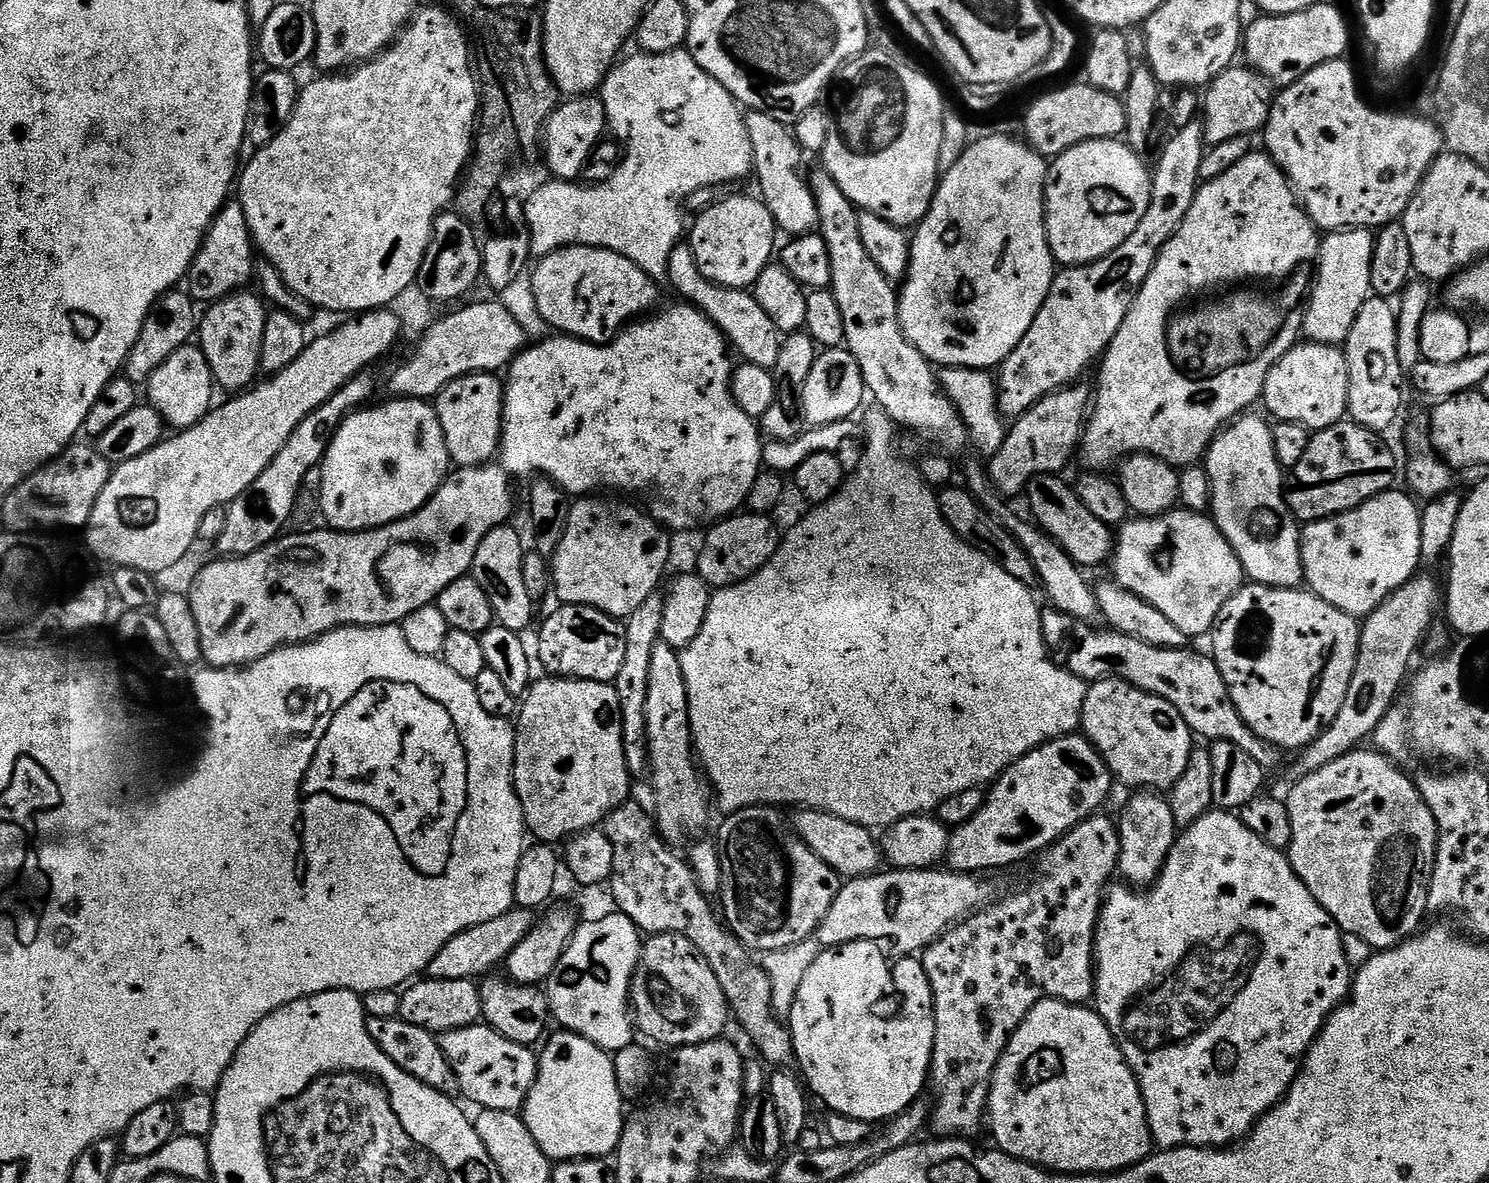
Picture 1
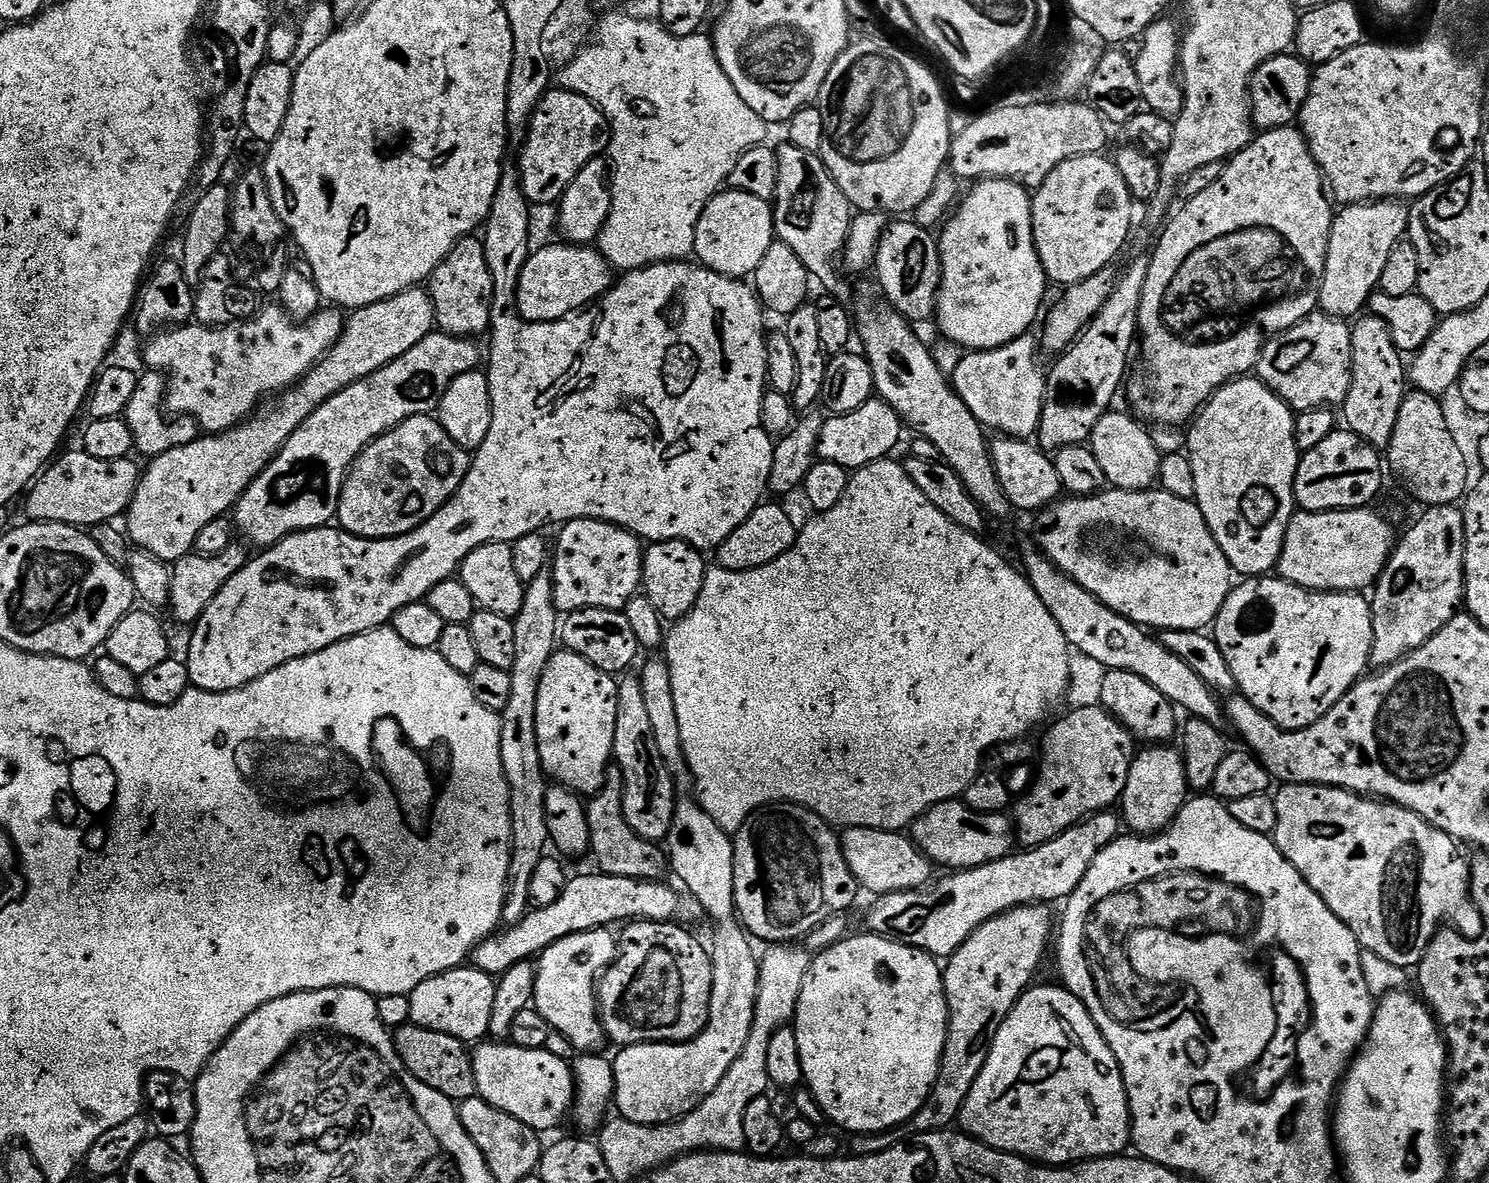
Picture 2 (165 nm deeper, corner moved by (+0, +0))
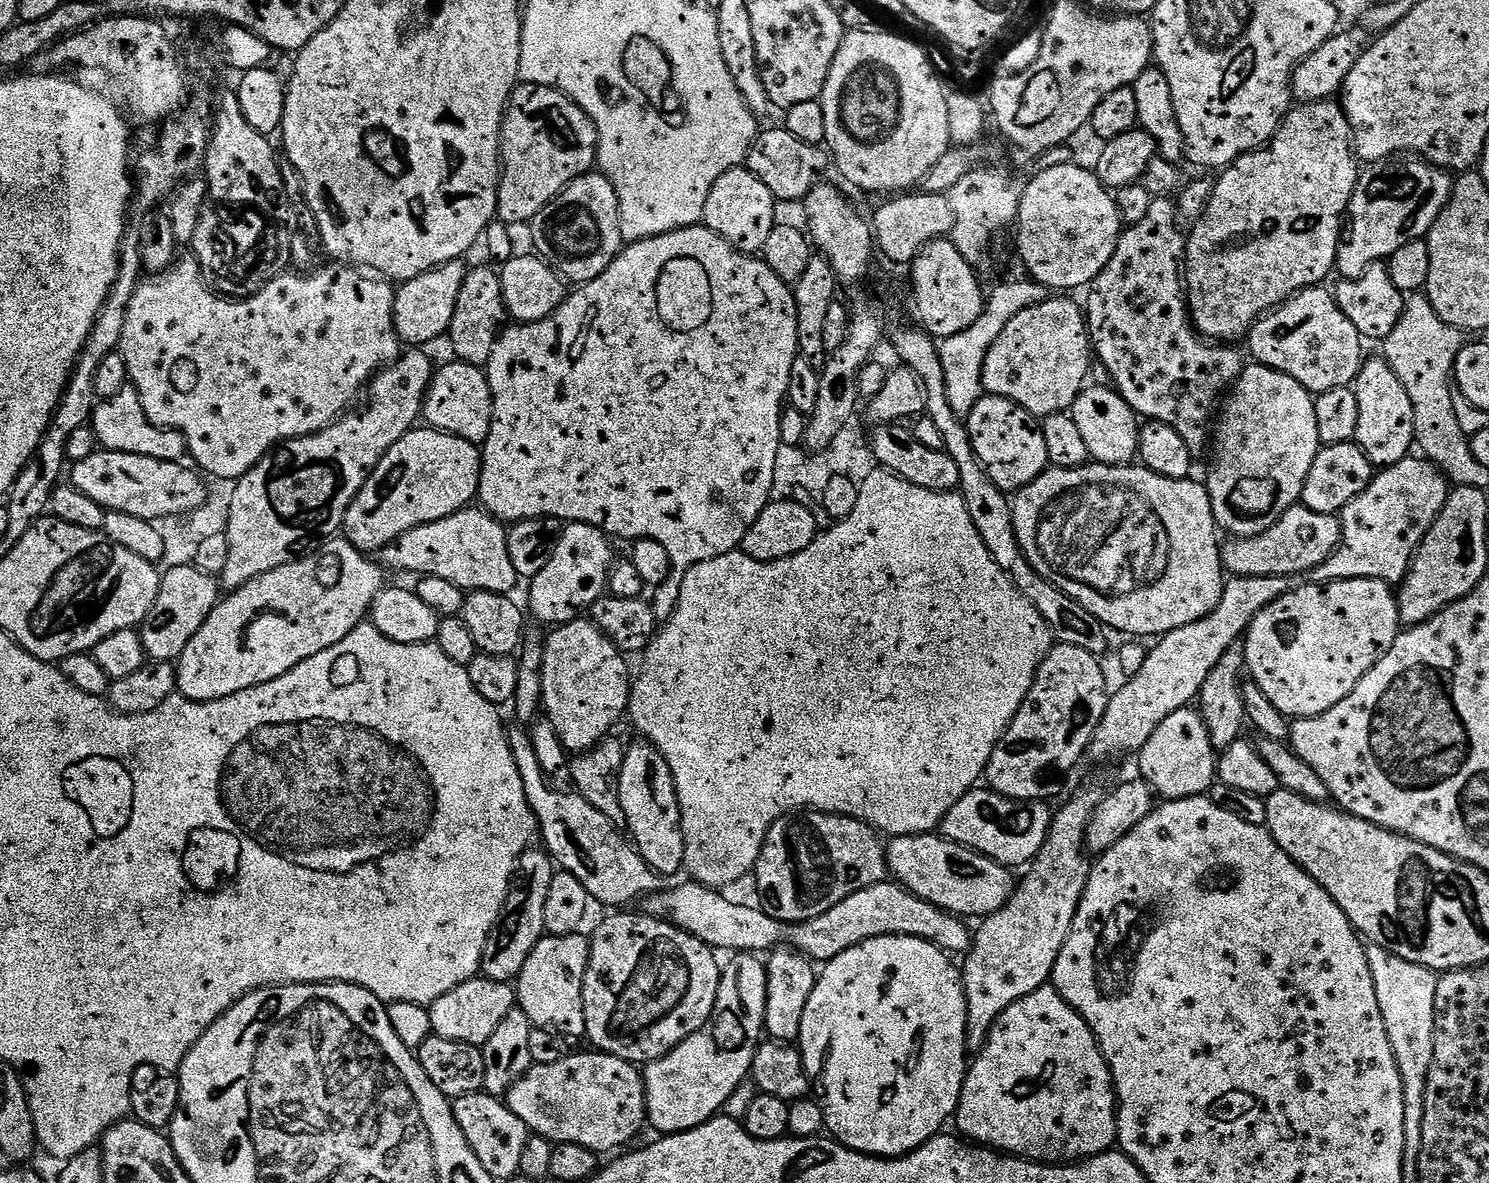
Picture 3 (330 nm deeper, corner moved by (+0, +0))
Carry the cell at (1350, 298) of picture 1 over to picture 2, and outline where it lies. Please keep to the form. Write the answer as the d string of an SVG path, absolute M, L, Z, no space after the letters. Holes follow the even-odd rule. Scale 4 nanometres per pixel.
M1399 200L1350 204L1333 215L1319 302L1327 315L1356 318L1367 309L1368 299L1377 291L1382 270L1390 259L1390 250L1405 239L1409 215L1409 205Z

